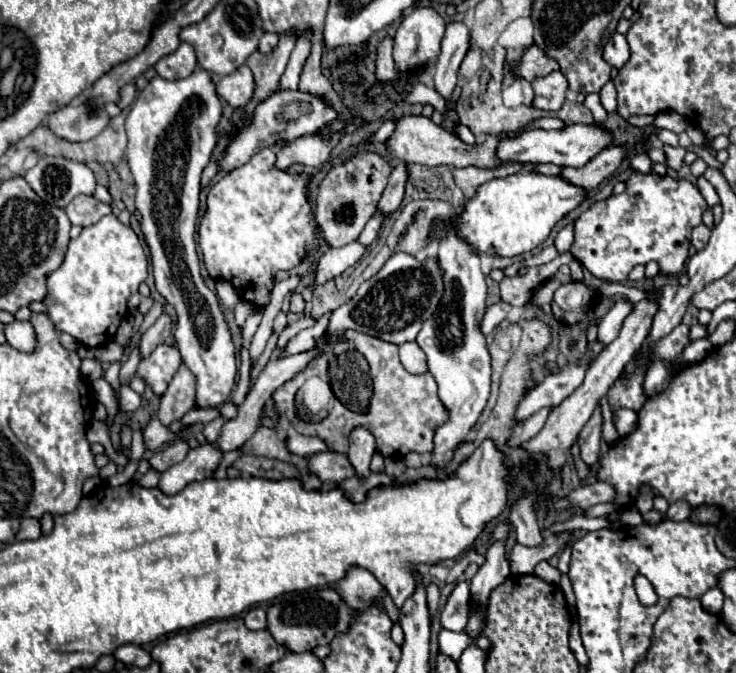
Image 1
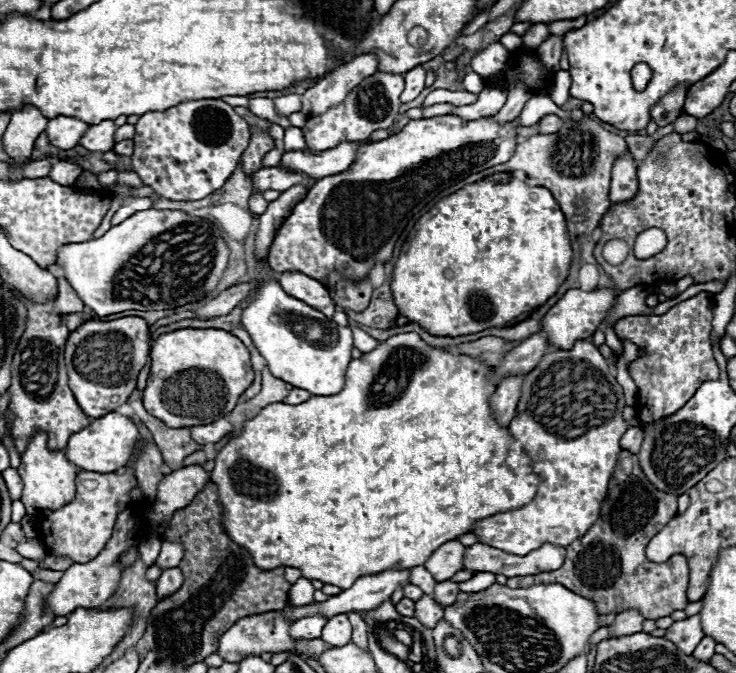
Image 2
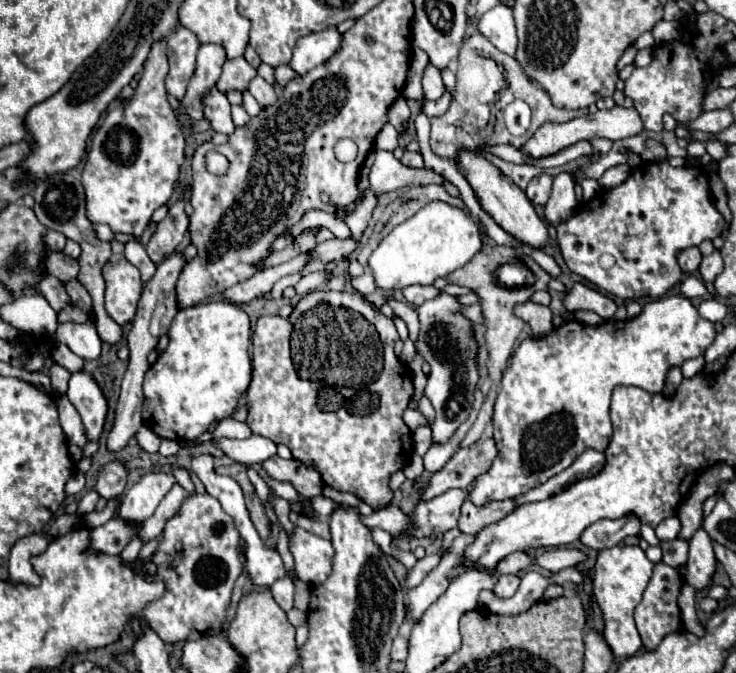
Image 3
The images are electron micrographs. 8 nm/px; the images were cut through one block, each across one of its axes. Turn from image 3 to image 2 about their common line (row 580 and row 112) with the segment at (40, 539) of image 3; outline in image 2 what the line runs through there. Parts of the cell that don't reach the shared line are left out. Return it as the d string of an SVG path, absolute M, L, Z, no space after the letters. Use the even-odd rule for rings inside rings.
M26 106L24 110L14 110L12 120L2 138L4 152L10 158L14 158L18 164L28 160L36 138L44 132L44 124L48 124L48 118L44 118L40 110L34 106Z

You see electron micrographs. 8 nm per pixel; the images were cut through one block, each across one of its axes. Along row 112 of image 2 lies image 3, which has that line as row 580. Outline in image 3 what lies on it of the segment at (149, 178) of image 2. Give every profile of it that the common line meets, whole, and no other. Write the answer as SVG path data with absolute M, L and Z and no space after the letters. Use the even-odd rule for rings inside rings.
M208 492L188 494L174 516L166 522L152 564L156 564L156 574L148 576L148 580L164 582L166 592L162 598L150 602L142 616L164 644L172 646L180 640L220 636L234 584L244 570L244 542L232 516L222 510L214 496ZM176 546L182 548L182 558L174 566Z

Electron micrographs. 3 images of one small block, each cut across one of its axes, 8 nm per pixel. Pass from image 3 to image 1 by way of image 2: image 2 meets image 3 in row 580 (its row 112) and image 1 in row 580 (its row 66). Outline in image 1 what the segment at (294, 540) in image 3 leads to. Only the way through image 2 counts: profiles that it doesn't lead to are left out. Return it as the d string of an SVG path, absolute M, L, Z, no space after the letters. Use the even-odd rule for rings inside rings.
M358 566L348 568L346 576L336 582L336 590L340 592L340 596L344 596L344 602L350 608L364 610L372 602L378 602L384 606L388 616L394 622L398 622L398 610L394 606L392 598L382 588L382 584L376 580L376 576L372 572L368 572L366 568L358 568Z

